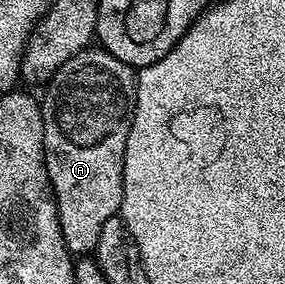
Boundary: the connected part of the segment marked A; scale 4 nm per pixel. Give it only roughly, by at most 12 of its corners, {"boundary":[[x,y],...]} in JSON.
{"boundary":[[103,47],[47,81],[44,158],[69,253],[120,211],[136,73]]}

